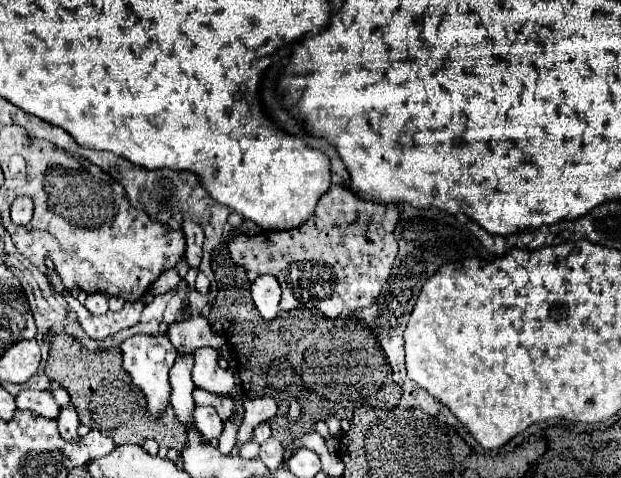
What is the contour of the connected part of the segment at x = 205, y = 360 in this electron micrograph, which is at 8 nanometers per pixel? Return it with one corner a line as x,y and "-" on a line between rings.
200,347
194,351
192,379
198,389
210,391
222,397
242,395
240,375
234,375
234,371
230,369
222,369
218,365
218,353
212,347

